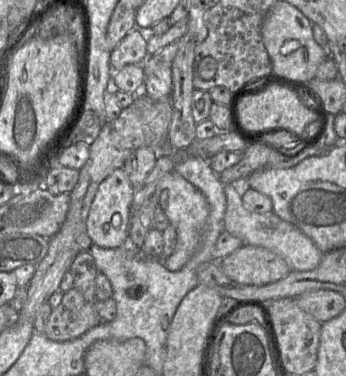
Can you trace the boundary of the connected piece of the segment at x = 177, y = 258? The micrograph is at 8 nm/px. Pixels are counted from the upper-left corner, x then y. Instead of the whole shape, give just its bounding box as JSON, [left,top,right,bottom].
[154,171,209,271]

